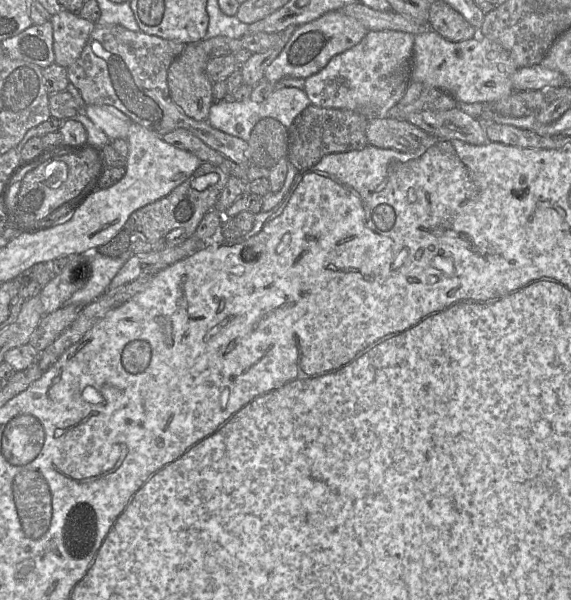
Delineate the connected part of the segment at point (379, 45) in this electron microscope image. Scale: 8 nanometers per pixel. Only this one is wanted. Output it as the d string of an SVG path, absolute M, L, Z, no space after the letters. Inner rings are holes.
M382 30L368 31L360 43L334 56L319 72L305 79L304 91L312 105L356 112L361 106L390 110L411 82L414 35Z

